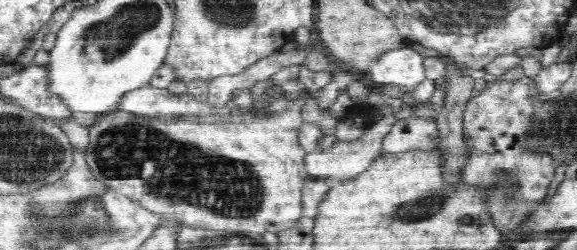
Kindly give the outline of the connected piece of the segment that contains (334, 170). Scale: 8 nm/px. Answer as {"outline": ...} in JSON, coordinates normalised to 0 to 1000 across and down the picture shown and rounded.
{"outline":[[[664,468],[660,484],[648,496],[615,564],[581,564],[572,600],[562,608],[532,608],[529,644],[529,688],[539,708],[567,708],[577,732],[610,720],[617,700],[629,692],[640,660],[657,628],[662,604],[662,564],[678,524],[678,500],[688,484],[688,468]]]}

